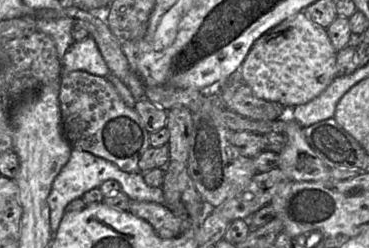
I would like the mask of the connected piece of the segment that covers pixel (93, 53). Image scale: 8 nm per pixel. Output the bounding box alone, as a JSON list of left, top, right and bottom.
[61,36,111,77]

